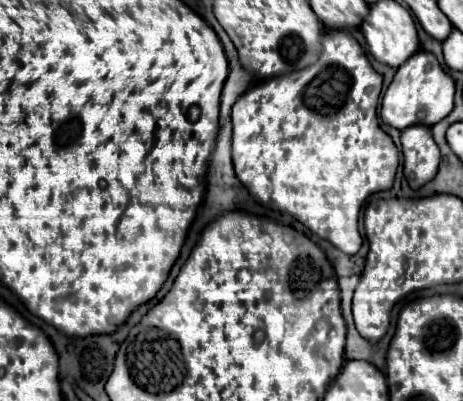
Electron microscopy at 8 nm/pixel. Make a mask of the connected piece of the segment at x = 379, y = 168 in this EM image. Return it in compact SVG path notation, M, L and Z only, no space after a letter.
M332 30L332 32L326 32L322 36L322 54L320 54L320 58L312 66L308 66L304 70L298 70L298 72L284 74L284 76L276 76L276 78L272 78L270 82L266 82L262 86L250 88L248 92L244 92L236 100L236 104L232 108L232 114L230 114L230 118L232 118L232 162L234 162L236 176L248 188L248 192L254 198L258 196L260 202L270 202L276 210L288 212L298 222L302 222L304 226L308 226L314 234L318 234L320 238L332 242L344 254L356 254L360 250L360 246L362 246L362 236L358 232L358 214L360 214L360 208L362 208L362 204L366 202L366 198L370 194L392 188L392 182L394 182L394 176L396 176L396 170L398 170L398 164L400 164L400 156L398 156L396 144L380 128L378 118L376 118L376 106L378 106L380 90L382 90L382 74L378 74L370 66L364 50L356 42L356 38L352 34L348 34L346 30Z

